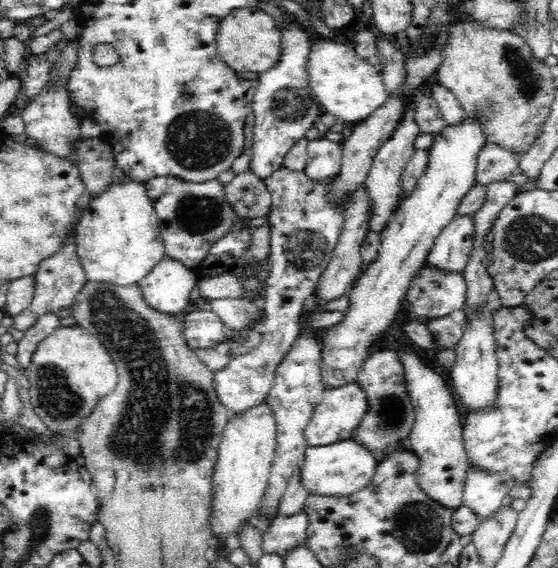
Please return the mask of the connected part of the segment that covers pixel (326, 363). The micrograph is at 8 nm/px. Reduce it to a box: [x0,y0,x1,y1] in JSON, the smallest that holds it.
[321,117,486,388]

